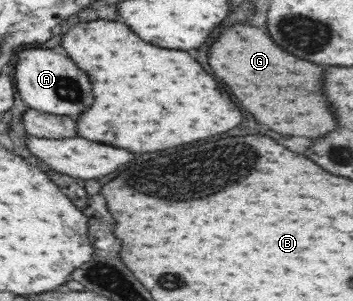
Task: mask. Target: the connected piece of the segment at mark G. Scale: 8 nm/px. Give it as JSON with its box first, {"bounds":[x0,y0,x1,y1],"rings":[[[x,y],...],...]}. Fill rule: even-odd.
{"bounds":[208,24,336,138],"rings":[[[232,24],[222,28],[214,42],[208,46],[208,64],[218,80],[230,86],[242,108],[256,116],[258,124],[264,124],[278,134],[306,138],[318,138],[336,128],[336,120],[320,92],[322,66],[304,62],[278,48],[260,28],[250,24]],[[270,98],[274,102],[268,102]]]}

